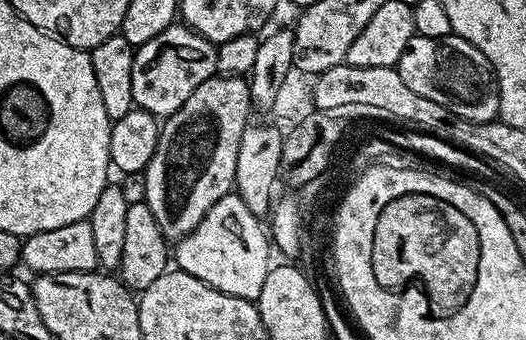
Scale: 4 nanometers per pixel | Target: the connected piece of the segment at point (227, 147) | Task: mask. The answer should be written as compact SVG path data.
M214 76L208 78L191 96L187 96L187 104L174 114L164 119L161 135L155 148L155 156L145 169L145 200L151 208L151 216L155 216L155 224L165 234L170 243L176 244L187 237L191 231L207 216L209 209L223 196L234 189L235 160L239 156L239 144L243 140L243 132L250 125L249 110L251 99L249 83L241 76Z

